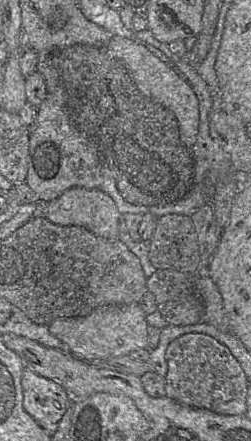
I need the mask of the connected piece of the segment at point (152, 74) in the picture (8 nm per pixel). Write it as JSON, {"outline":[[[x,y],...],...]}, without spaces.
{"outline":[[[112,36],[107,50],[125,65],[143,95],[174,113],[178,121],[180,140],[186,147],[191,148],[196,142],[199,130],[199,101],[188,82],[175,69],[133,40]]]}

